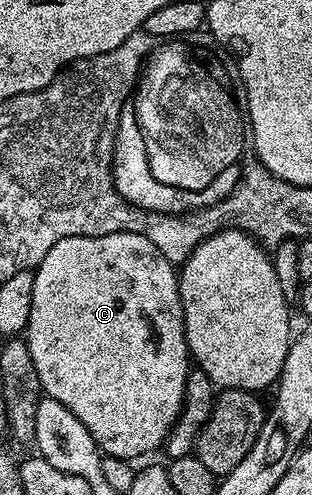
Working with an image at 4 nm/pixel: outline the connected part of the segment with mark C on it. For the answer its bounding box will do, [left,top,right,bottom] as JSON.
[26,233,190,459]

